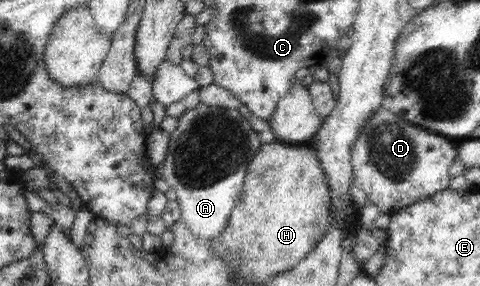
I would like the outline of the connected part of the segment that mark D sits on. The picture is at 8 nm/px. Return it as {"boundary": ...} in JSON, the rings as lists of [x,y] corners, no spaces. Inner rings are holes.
{"boundary":[[[384,107],[378,108],[360,129],[362,132],[350,148],[350,163],[353,166],[355,182],[367,194],[367,199],[378,206],[379,214],[393,215],[402,208],[447,188],[448,169],[455,162],[458,140],[410,124]]]}

